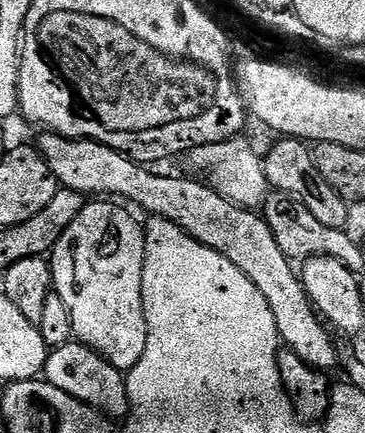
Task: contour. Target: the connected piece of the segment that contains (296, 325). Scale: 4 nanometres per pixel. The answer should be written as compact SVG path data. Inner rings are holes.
M43 131L36 147L48 162L61 187L76 190L87 198L117 198L139 204L150 216L159 216L188 233L193 240L224 254L268 302L272 318L276 318L279 341L296 358L319 370L331 370L338 364L335 337L327 327L302 285L295 265L280 250L265 215L253 208L244 208L224 198L209 183L189 180L186 176L161 176L145 164L139 164L122 152L95 140L69 140L55 132ZM114 196L119 196L114 197ZM331 336L331 337L330 337Z

